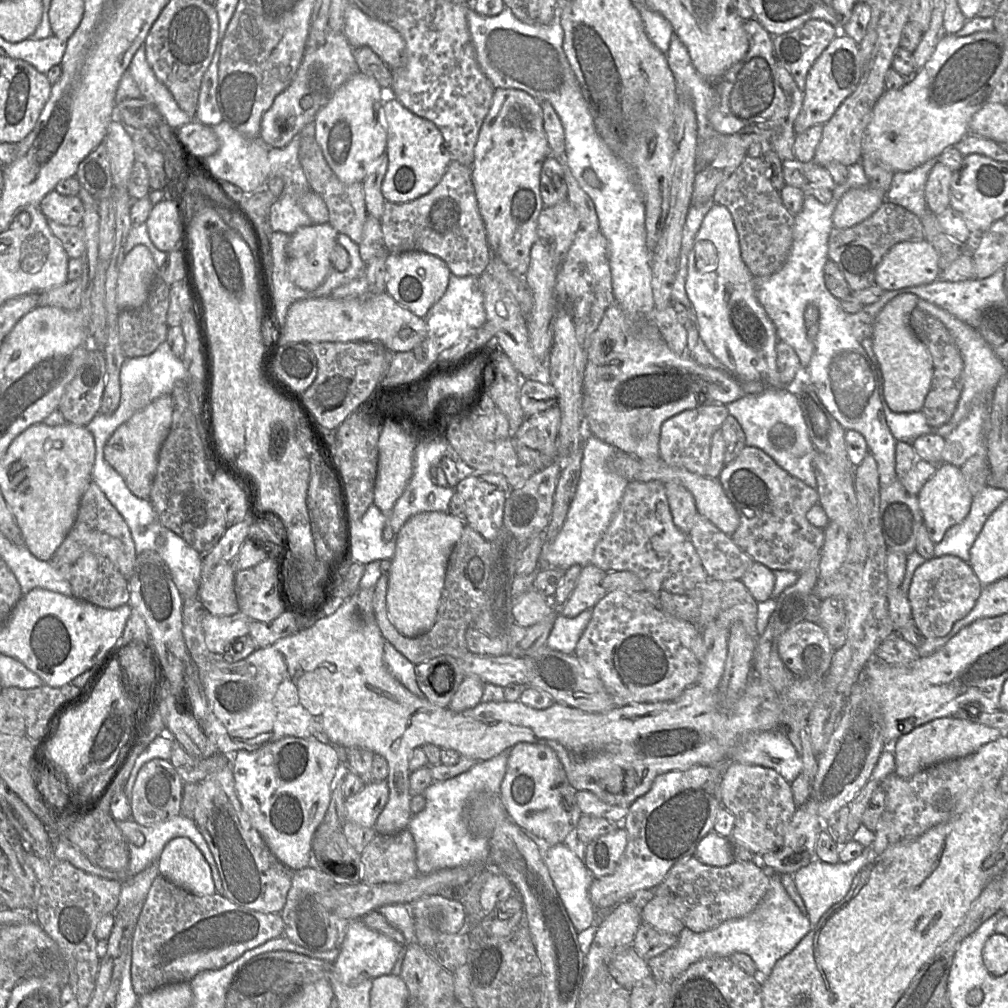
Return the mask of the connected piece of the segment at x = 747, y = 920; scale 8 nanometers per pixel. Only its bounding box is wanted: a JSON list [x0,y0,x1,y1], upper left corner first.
[647,867,811,982]

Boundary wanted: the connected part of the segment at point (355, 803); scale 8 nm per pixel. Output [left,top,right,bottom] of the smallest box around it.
[345,780,389,827]

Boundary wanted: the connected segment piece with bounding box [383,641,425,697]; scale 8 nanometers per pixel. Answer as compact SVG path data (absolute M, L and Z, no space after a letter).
M388 641L384 642L383 659L390 673L405 688L418 697L425 697L416 681L415 665Z

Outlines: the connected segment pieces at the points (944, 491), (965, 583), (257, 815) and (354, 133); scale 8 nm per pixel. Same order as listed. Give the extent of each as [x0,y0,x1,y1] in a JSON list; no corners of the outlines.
[[917,463,974,544],[907,555,983,638],[232,736,340,871],[315,72,395,183]]

